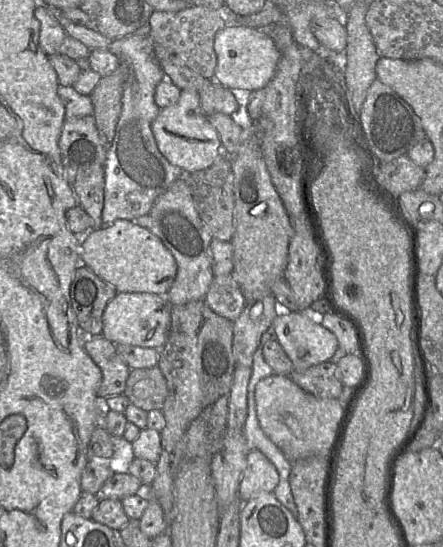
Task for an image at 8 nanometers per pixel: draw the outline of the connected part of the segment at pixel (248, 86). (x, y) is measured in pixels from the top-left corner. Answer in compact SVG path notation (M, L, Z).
M226 25L214 39L217 64L214 80L220 85L238 91L251 93L262 89L274 76L281 53L265 31L245 25Z

